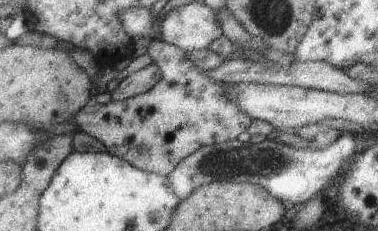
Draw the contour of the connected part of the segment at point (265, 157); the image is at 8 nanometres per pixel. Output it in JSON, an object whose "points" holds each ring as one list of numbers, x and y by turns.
{"points":[[344,130,338,132,340,134,336,140,321,149,299,149,274,139,264,139,260,143,243,143,232,139,206,145,178,162,174,170,167,174,167,184,179,202,199,186,206,186,214,181,232,181,261,186,279,201,286,200,301,205,309,198,321,194,334,180,334,176,338,176,342,168,350,166,358,156,354,134]]}

